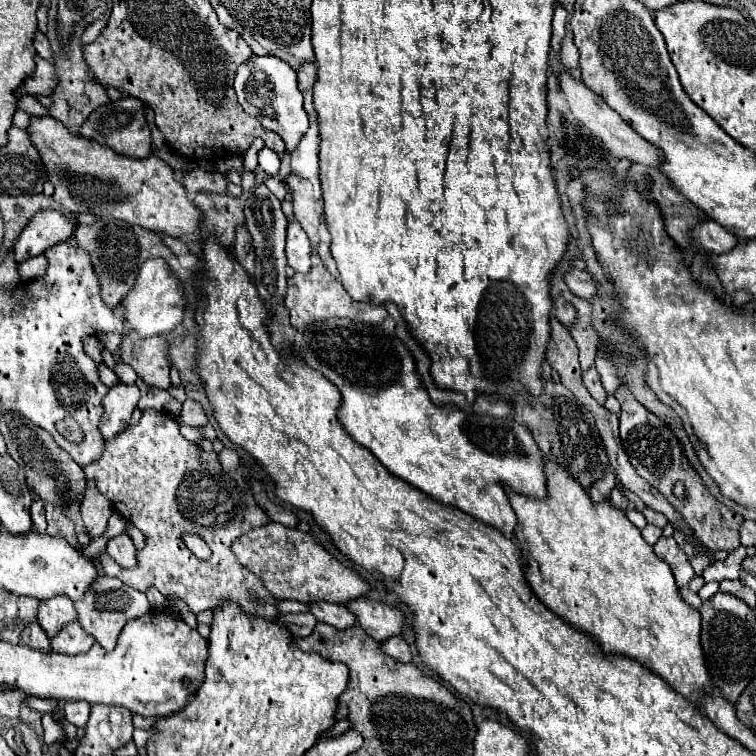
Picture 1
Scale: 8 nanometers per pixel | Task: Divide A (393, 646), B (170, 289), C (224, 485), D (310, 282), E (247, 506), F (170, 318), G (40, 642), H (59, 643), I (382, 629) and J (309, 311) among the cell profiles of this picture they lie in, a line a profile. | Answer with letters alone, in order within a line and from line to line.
A
B F
C E
D J
G
H
I

